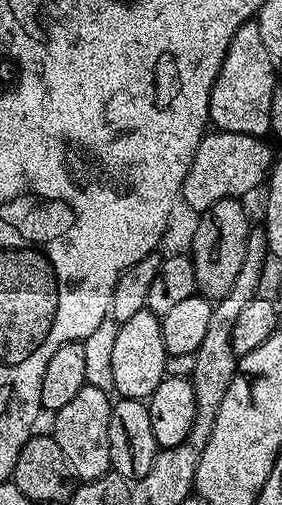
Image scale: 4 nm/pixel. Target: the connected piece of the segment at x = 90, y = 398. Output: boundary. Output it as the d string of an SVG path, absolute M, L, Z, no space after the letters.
M84 386L78 389L67 405L54 412L56 419L50 428L50 434L54 441L58 441L58 449L66 456L66 465L70 465L72 474L77 480L89 483L98 477L107 475L112 470L110 461L110 413L113 400L109 392L102 389Z

